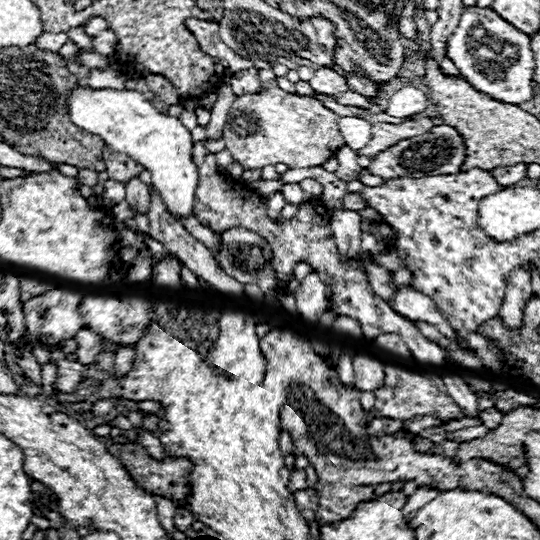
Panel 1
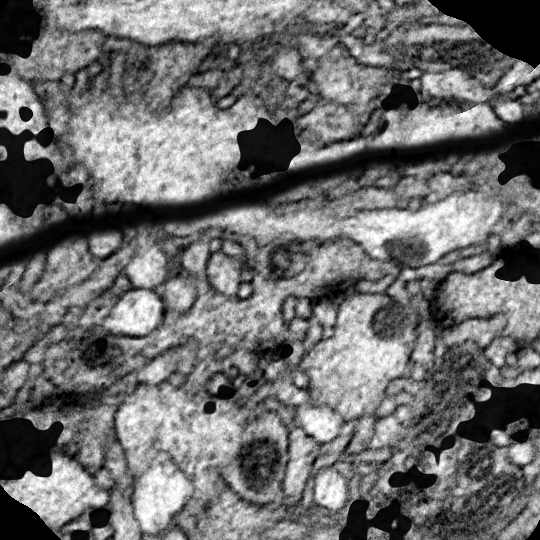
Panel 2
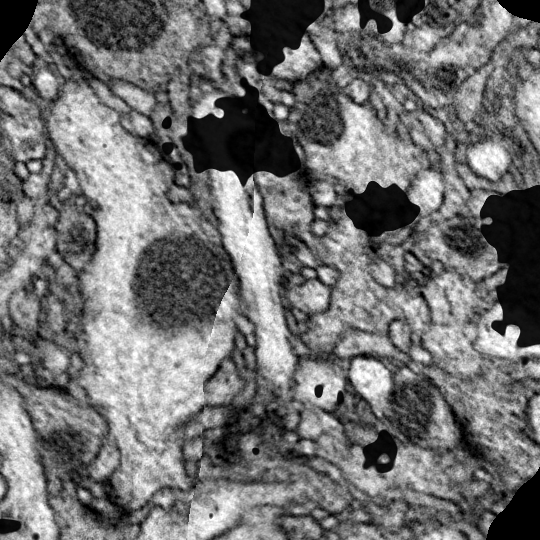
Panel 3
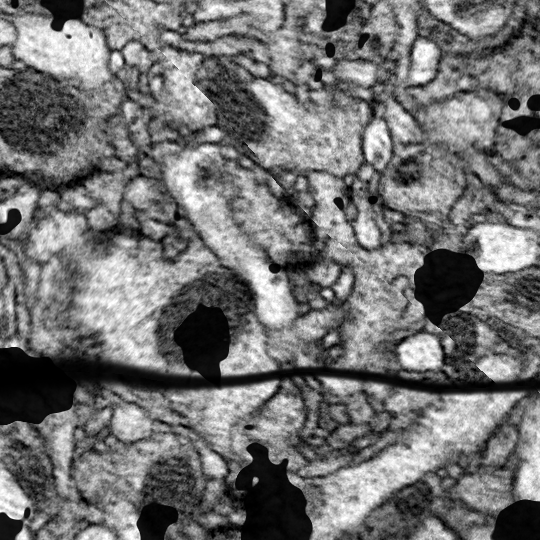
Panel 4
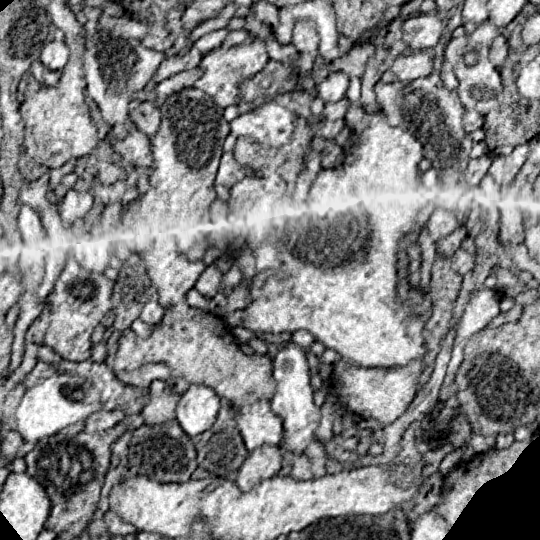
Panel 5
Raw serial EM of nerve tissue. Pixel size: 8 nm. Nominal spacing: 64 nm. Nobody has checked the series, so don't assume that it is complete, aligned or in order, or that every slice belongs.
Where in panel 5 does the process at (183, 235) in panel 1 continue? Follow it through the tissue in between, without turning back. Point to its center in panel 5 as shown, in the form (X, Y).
(332, 112)

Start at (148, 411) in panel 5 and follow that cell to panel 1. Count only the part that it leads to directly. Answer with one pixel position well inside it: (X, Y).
(380, 281)

